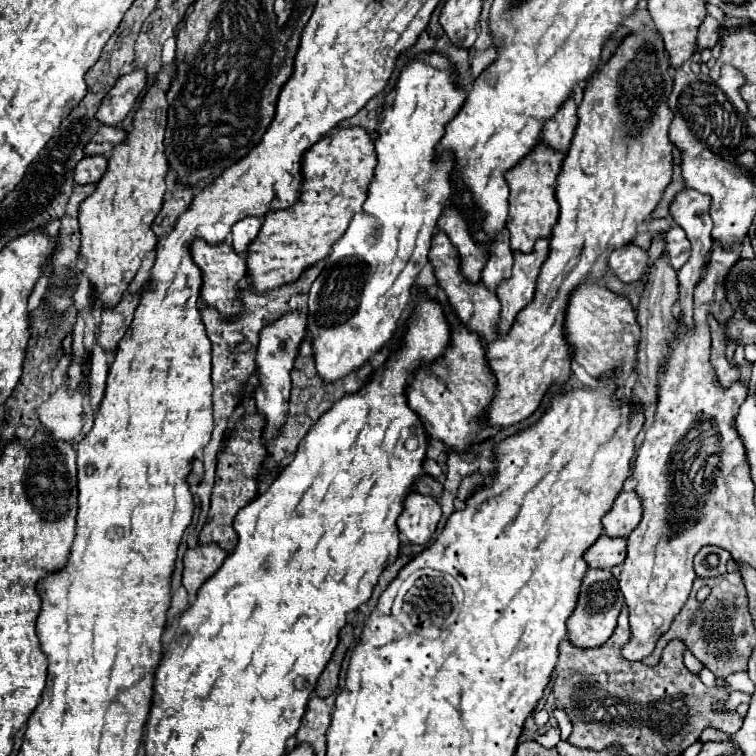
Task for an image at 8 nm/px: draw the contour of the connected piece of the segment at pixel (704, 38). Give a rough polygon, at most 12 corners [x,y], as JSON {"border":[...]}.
{"border":[[712,16],[700,26],[696,50],[714,48],[718,42],[720,22]]}

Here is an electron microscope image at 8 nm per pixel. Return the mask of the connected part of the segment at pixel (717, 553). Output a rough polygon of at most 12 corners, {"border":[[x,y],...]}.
{"border":[[704,546],[694,558],[698,578],[726,574],[730,552]]}

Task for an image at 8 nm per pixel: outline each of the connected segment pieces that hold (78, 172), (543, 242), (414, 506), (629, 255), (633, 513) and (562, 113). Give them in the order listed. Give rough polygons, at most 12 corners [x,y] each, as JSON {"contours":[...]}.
{"contours":[[[84,156],[76,184],[96,184],[108,168],[106,156]],[[540,238],[534,250],[514,252],[510,278],[496,288],[502,304],[498,334],[534,296],[540,266],[550,242]],[[410,492],[398,516],[400,534],[426,544],[440,522],[436,498]],[[626,244],[610,254],[616,278],[630,284],[642,276],[646,250]],[[620,492],[604,534],[626,538],[642,518],[636,492]],[[574,92],[546,120],[542,140],[554,150],[570,148],[578,116]]]}

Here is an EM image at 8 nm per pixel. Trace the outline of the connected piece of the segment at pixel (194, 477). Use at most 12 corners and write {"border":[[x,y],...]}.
{"border":[[195,459],[187,482],[191,486],[201,482],[204,476],[203,463]]}

